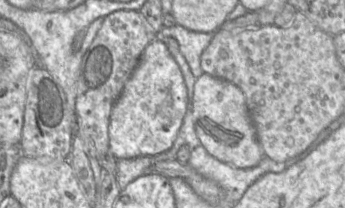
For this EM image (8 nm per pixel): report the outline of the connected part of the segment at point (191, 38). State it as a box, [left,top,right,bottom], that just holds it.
[156,24,212,78]

